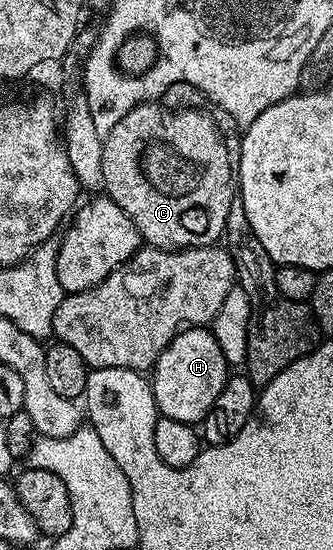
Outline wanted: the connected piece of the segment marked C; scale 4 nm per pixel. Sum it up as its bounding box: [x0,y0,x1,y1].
[102,103,236,249]

